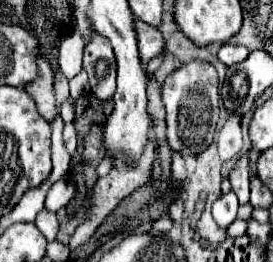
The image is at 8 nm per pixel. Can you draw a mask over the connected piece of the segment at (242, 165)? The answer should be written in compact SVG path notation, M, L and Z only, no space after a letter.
M247 155L243 159L239 159L229 175L231 187L239 199L241 205L249 203L249 175L247 175Z

